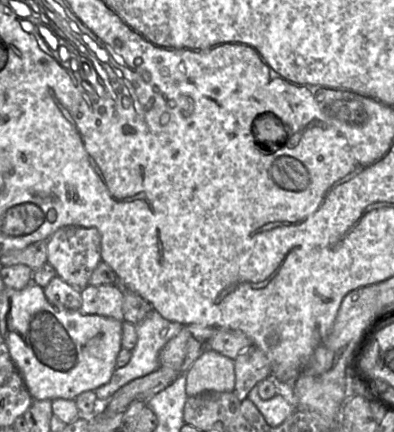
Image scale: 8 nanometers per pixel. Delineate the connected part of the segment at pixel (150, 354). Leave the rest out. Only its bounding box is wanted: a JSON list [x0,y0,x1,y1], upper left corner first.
[95,309,184,403]

